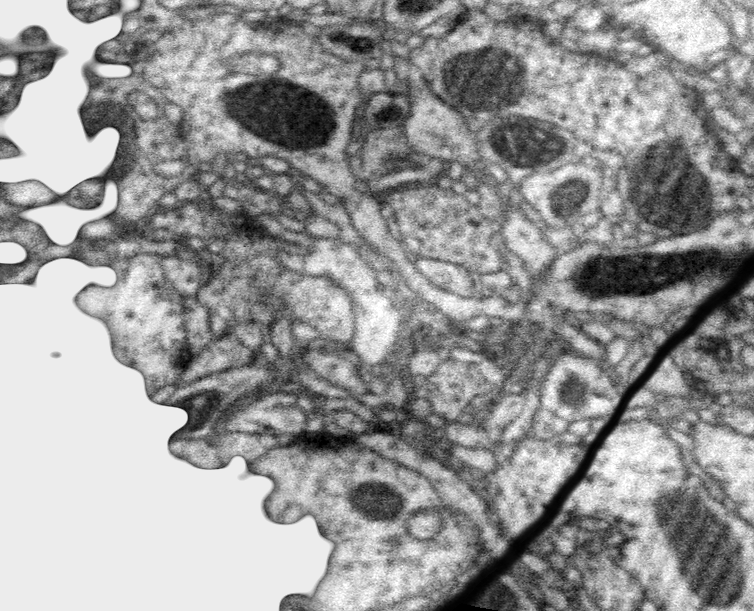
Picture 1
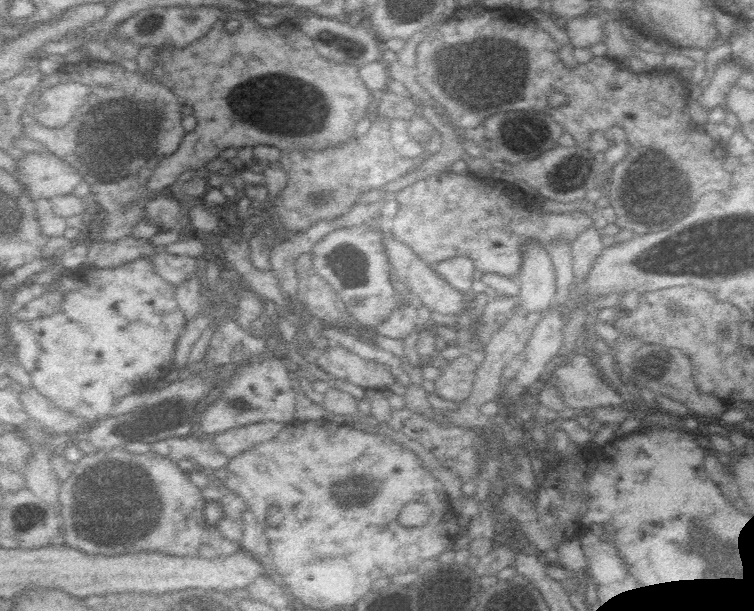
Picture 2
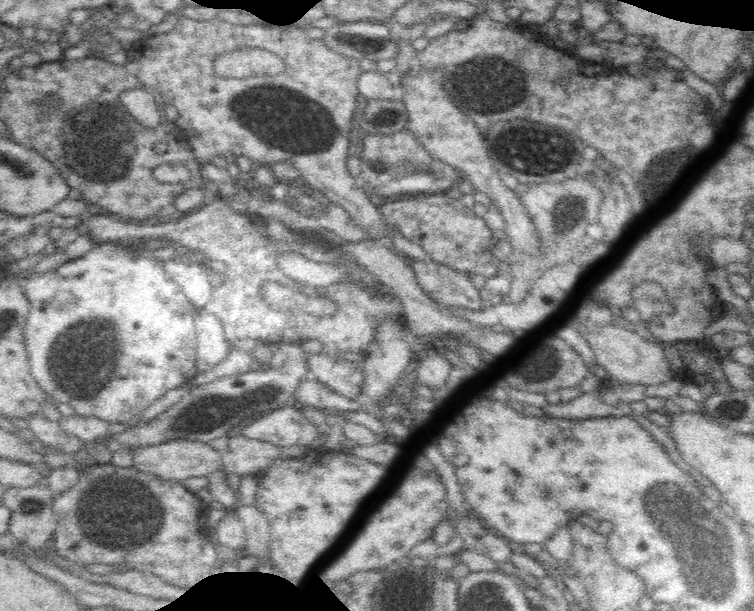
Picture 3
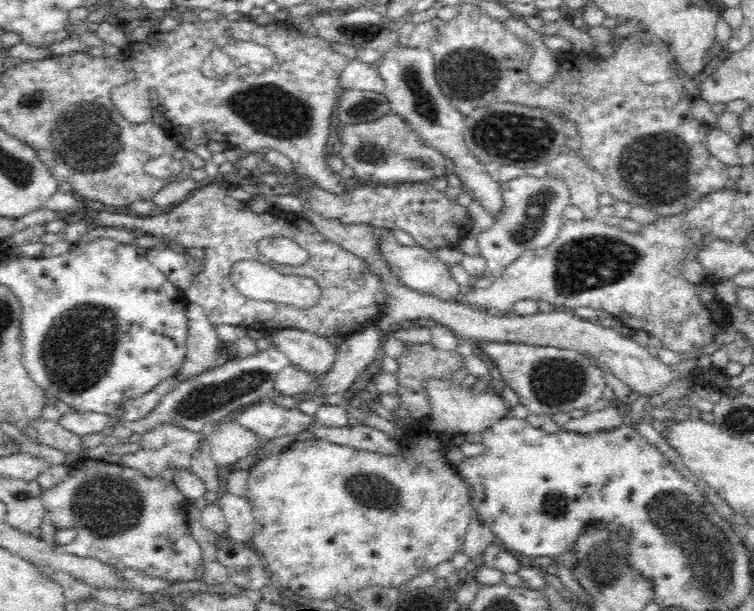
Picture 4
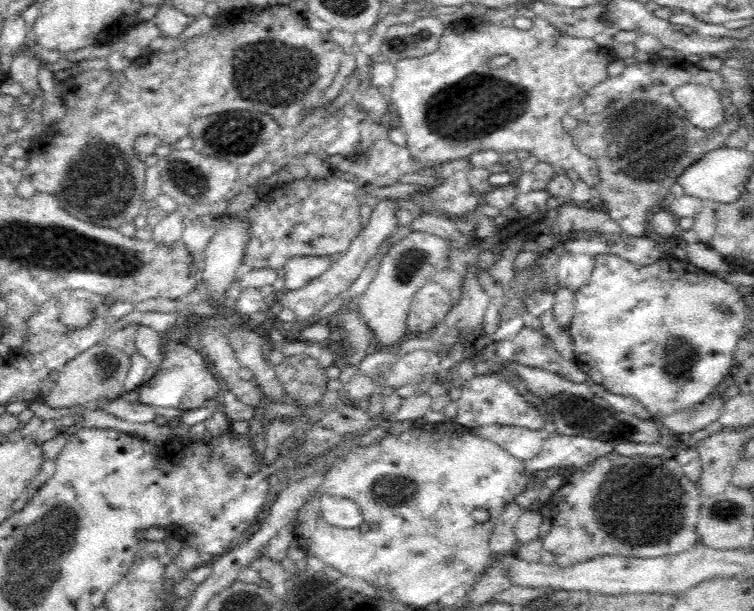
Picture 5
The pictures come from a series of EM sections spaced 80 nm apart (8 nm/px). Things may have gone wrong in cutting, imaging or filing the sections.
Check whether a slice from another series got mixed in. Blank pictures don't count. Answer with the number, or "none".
none

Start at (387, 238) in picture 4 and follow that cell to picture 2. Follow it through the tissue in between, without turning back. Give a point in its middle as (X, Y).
(460, 272)

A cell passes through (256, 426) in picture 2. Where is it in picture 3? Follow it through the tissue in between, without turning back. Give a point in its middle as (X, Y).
(247, 457)

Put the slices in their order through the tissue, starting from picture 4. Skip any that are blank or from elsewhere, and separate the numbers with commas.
4, 3, 1, 5, 2

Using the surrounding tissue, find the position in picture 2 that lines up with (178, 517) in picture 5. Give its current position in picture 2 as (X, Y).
(575, 517)

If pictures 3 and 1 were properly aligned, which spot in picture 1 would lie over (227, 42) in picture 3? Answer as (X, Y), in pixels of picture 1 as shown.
(226, 42)

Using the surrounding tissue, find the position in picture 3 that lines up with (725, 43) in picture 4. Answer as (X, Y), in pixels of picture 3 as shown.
(748, 62)

